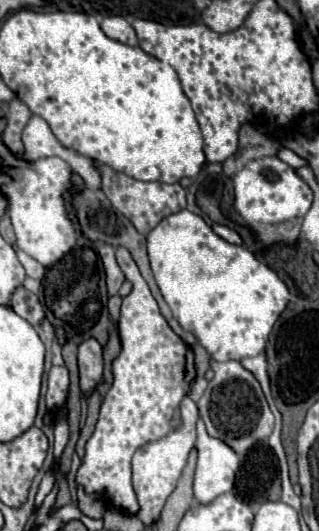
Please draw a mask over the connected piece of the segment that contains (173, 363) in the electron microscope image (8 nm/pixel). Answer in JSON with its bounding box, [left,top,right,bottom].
[76,247,196,515]

